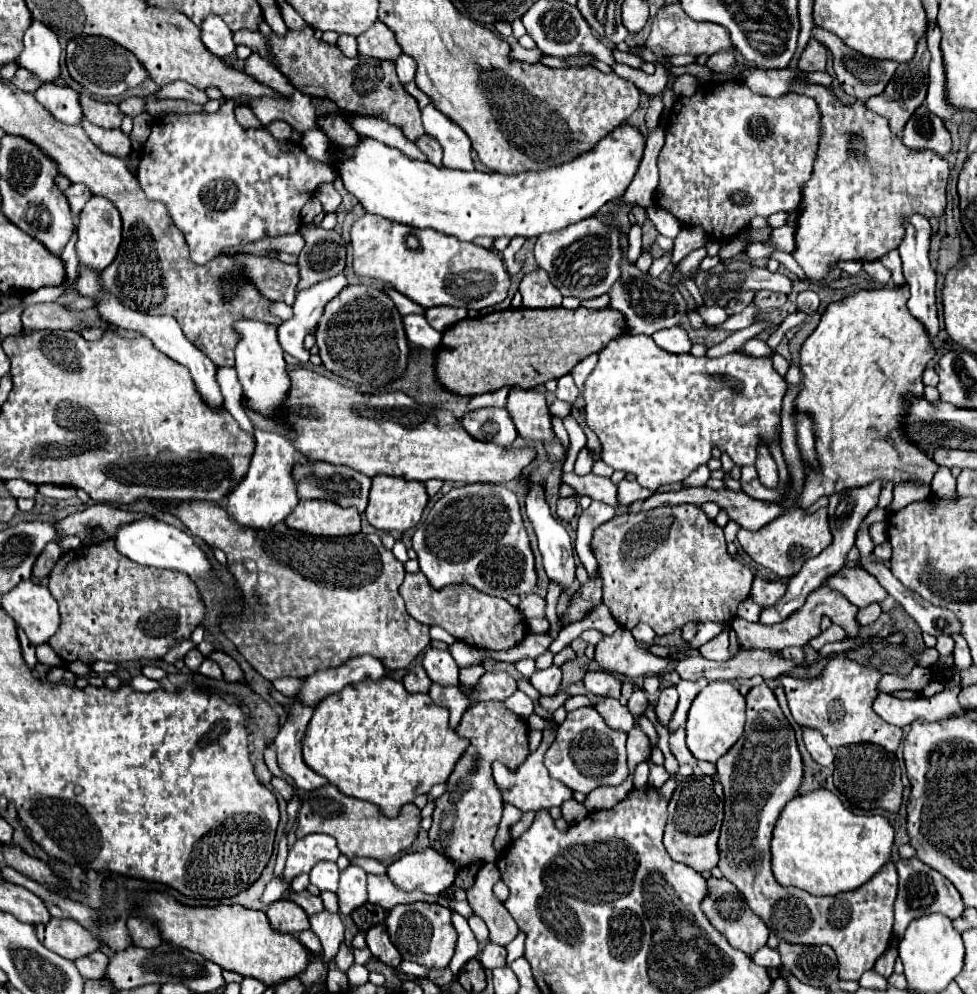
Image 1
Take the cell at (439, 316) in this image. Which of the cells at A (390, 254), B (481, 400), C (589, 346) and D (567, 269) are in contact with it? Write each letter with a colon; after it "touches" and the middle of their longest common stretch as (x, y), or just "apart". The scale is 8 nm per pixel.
A: touches (448, 305)
B: apart
C: touches (455, 324)
D: apart

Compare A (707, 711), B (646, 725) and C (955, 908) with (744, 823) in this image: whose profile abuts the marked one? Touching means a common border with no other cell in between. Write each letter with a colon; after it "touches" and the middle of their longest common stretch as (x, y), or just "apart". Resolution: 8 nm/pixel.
A: touches (740, 735)
B: apart
C: touches (894, 903)

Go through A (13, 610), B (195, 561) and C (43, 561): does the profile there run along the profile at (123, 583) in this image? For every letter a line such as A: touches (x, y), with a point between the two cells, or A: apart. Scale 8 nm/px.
A: touches (58, 610)
B: touches (149, 565)
C: touches (55, 564)

